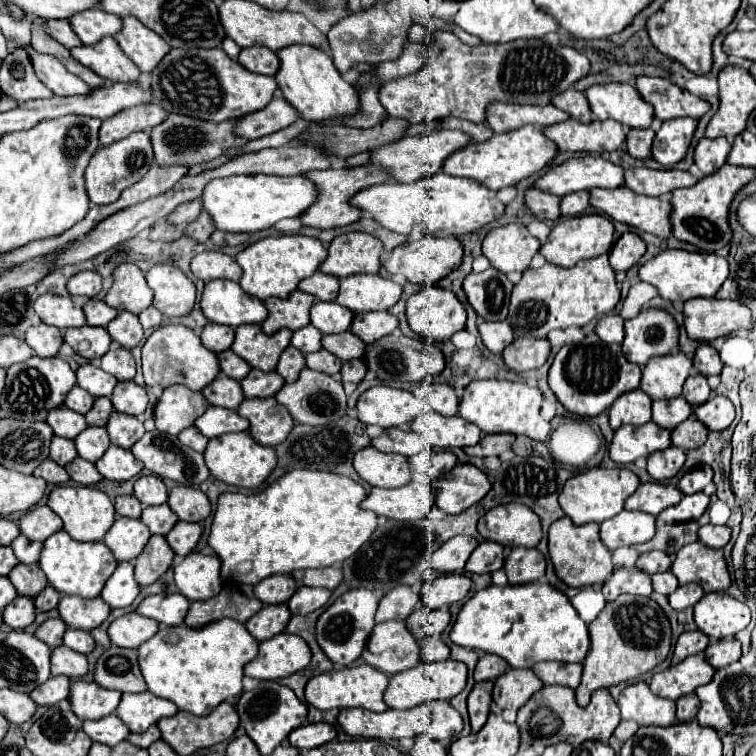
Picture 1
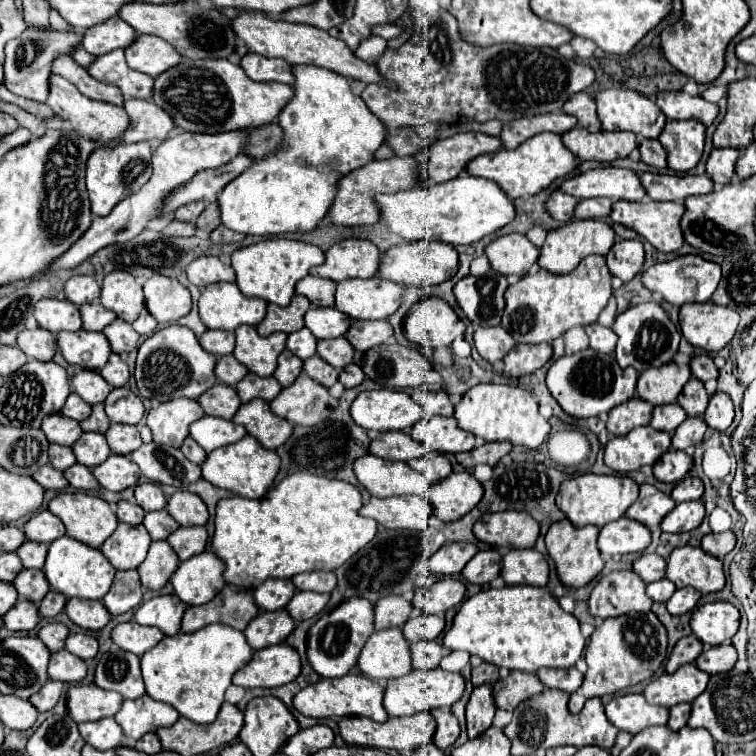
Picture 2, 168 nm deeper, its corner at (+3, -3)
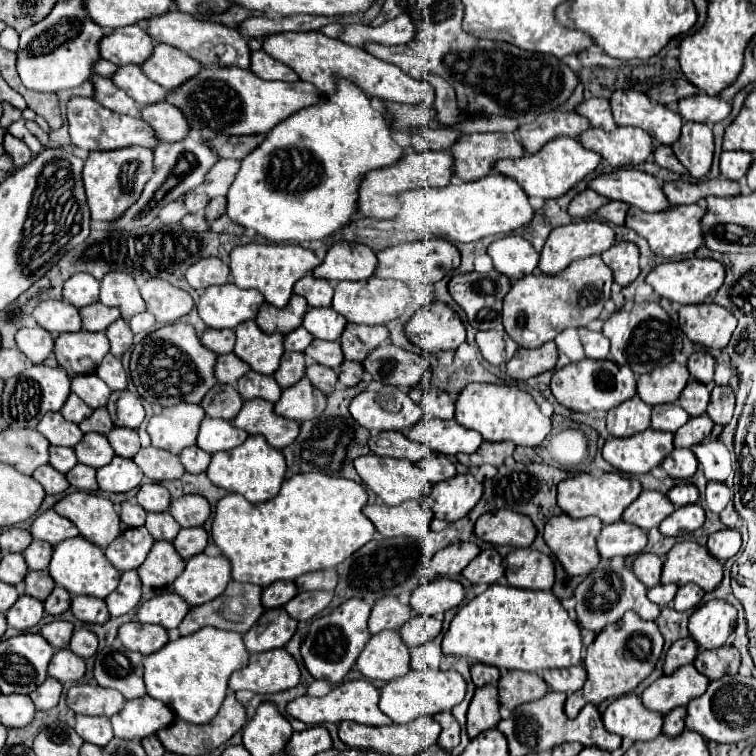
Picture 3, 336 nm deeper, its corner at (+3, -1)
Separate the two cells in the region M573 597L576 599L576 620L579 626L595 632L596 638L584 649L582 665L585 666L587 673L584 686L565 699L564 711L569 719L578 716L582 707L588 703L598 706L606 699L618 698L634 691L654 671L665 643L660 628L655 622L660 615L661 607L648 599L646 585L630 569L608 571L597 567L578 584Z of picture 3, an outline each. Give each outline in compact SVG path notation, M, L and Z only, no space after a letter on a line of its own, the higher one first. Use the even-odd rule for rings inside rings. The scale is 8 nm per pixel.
M597 567L578 584L573 597L576 599L576 620L579 626L596 634L607 625L622 620L622 616L627 612L638 614L642 620L655 622L661 611L660 606L648 599L646 585L630 569L608 571L608 569Z
M627 612L622 620L607 625L584 649L582 665L585 666L587 679L582 689L565 699L564 711L567 717L574 719L588 703L598 706L606 699L618 698L634 691L654 671L662 655L664 643L656 622L642 620L634 612Z

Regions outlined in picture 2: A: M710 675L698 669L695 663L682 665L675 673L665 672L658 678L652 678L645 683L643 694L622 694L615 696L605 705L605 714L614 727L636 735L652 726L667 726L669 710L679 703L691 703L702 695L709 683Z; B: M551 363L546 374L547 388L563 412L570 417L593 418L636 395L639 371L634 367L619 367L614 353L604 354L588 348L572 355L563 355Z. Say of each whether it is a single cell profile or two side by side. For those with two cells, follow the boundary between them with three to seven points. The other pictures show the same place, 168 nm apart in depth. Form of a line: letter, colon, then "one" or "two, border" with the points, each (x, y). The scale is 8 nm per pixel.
A: two, border (643, 693), (643, 696), (651, 704), (666, 706), (669, 709)
B: one

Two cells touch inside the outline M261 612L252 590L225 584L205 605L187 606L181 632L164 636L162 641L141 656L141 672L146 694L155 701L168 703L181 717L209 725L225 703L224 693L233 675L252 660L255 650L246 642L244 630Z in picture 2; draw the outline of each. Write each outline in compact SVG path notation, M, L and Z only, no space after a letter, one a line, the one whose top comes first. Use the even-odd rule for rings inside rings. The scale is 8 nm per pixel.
M225 584L209 603L187 606L182 618L181 632L193 633L210 624L222 624L244 632L248 623L259 612L261 609L254 601L252 590Z
M210 624L193 633L178 632L177 635L164 636L162 641L141 656L141 672L146 694L155 701L168 703L176 708L181 717L198 723L209 725L214 722L225 703L224 693L232 684L233 675L252 660L255 650L246 642L244 632L222 624Z

